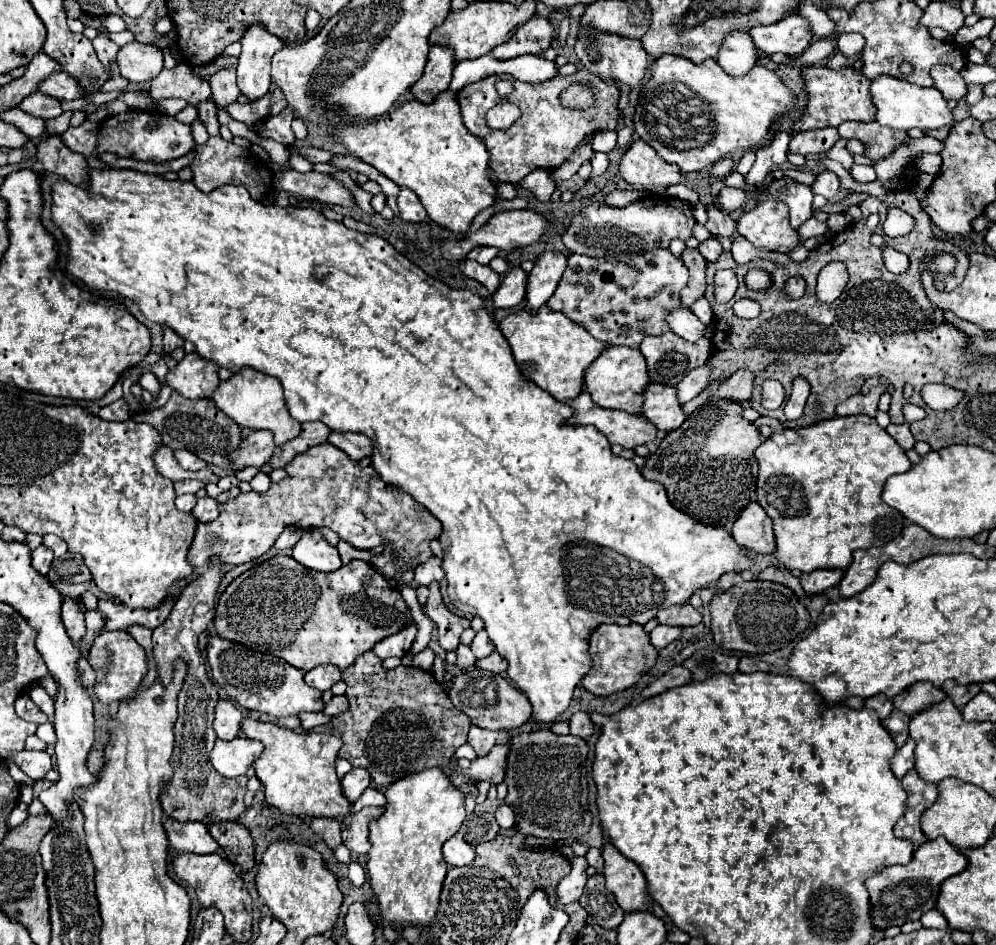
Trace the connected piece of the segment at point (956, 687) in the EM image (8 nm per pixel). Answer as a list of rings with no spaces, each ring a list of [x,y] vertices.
[[[946,680],[942,688],[952,698],[956,708],[964,708],[964,704],[970,702],[980,692],[980,684],[954,684],[954,680]]]

